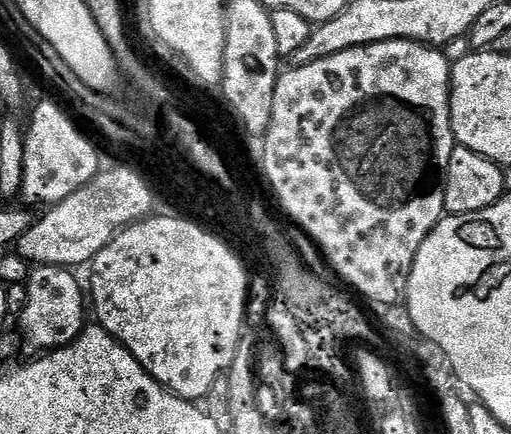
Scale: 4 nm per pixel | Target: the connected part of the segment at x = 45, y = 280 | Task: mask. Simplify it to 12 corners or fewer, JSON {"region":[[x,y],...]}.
{"region":[[34,267],[22,337],[35,354],[87,328],[84,285],[66,267]]}

